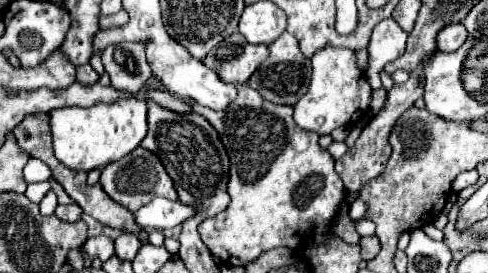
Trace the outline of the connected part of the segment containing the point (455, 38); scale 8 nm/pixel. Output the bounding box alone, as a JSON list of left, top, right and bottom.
[437,24,467,52]

